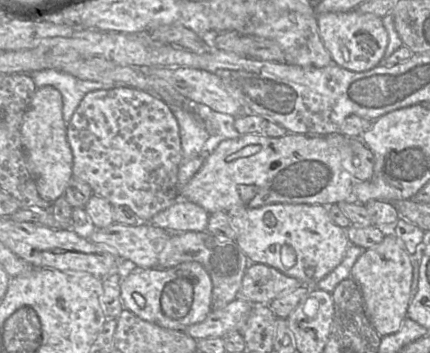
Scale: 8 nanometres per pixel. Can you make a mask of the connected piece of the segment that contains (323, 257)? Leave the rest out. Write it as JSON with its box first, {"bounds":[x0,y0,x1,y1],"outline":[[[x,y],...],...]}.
{"bounds":[227,203,350,287],"outline":[[[275,203],[227,213],[235,229],[235,242],[250,263],[262,263],[314,287],[343,260],[350,245],[346,229],[336,225],[323,205]]]}

